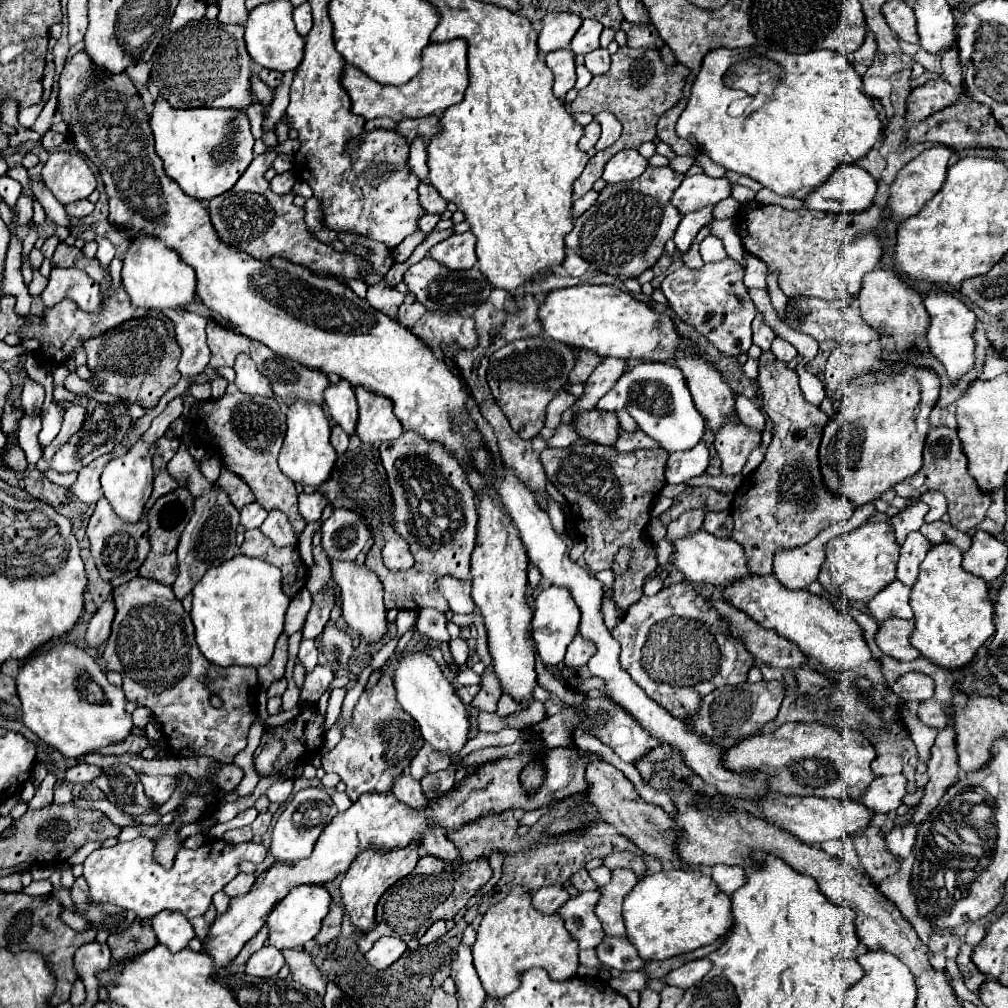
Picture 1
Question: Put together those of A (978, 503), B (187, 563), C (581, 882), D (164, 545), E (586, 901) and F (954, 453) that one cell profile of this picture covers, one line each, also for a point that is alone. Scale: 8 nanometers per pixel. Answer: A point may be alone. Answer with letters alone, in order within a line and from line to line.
A F
B
C
D
E

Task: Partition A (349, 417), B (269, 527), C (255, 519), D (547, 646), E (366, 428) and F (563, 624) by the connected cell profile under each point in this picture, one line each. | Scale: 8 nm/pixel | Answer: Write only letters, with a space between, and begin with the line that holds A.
A
B
C
D F
E

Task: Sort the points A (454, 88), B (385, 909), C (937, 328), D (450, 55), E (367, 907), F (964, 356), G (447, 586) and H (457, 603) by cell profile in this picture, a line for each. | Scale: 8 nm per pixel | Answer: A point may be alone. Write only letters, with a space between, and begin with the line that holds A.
A D
B
C F
E
G H

